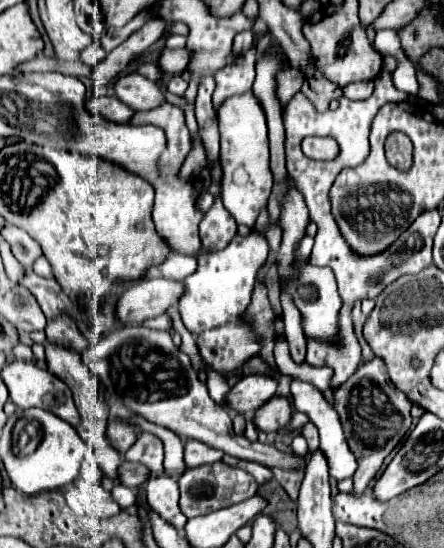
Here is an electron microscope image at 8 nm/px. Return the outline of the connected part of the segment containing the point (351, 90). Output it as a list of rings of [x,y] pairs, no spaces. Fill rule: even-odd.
[[[373,81],[352,82],[348,86],[342,88],[344,90],[344,96],[348,96],[350,100],[364,100],[371,96],[374,90]]]

